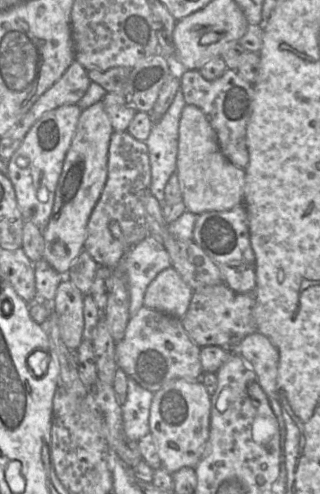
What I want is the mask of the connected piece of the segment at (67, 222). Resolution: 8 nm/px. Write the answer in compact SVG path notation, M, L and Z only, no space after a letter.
M102 101L81 111L56 187L52 213L48 224L42 230L42 259L62 276L68 273L72 263L84 250L87 224L107 180L109 146L113 132Z

